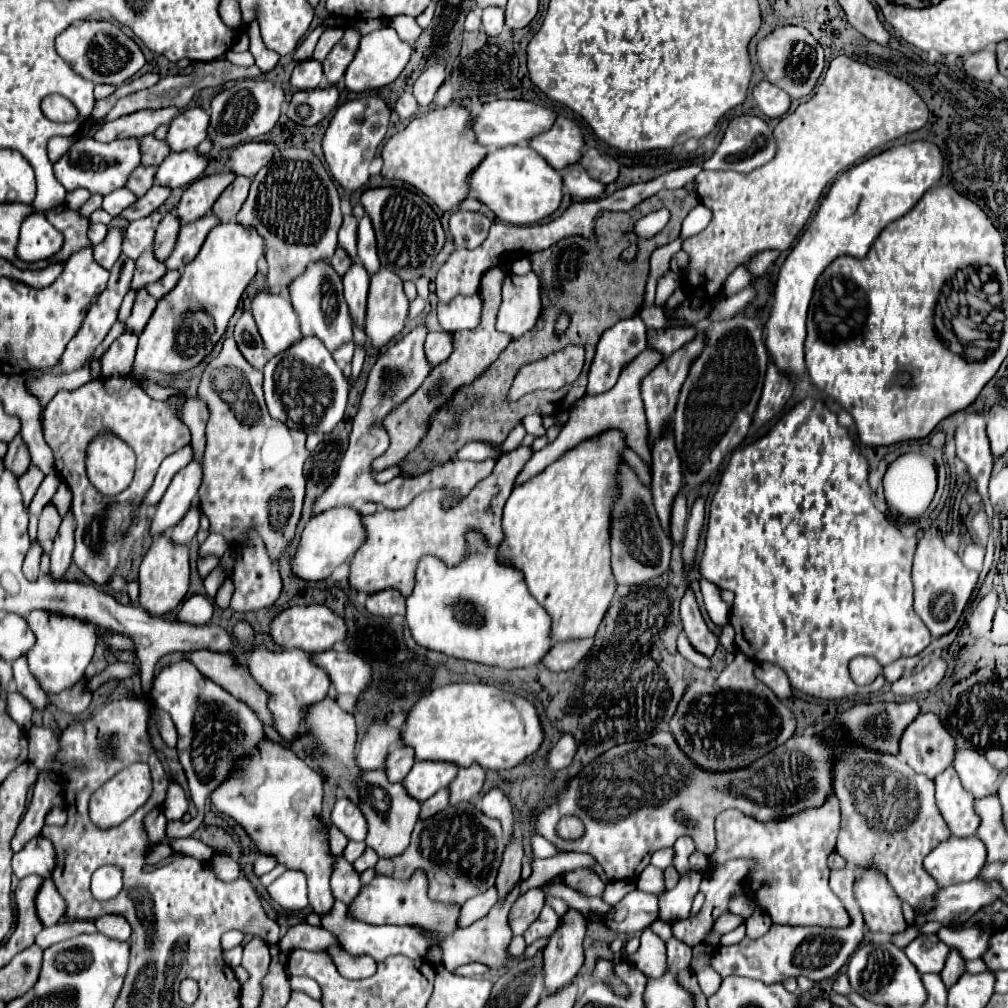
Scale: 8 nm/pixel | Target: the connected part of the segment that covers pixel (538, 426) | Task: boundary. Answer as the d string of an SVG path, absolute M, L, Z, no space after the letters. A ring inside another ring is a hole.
M527 415L525 421L523 421L523 427L529 435L535 435L535 437L543 437L545 435L545 427L543 427L543 421L541 421L541 415Z

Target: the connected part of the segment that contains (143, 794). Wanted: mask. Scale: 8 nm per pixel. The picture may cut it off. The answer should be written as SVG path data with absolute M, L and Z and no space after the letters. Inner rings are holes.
M137 763L95 791L89 803L91 821L97 827L115 827L131 817L151 795L149 767Z

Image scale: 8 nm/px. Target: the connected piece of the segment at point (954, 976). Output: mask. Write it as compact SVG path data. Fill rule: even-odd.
M953 949L947 957L947 963L945 963L945 969L941 971L941 979L945 983L945 987L949 989L961 975L965 973L965 961L959 957L959 953Z

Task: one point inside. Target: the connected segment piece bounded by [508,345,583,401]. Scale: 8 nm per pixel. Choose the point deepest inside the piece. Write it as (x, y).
(561, 368)

